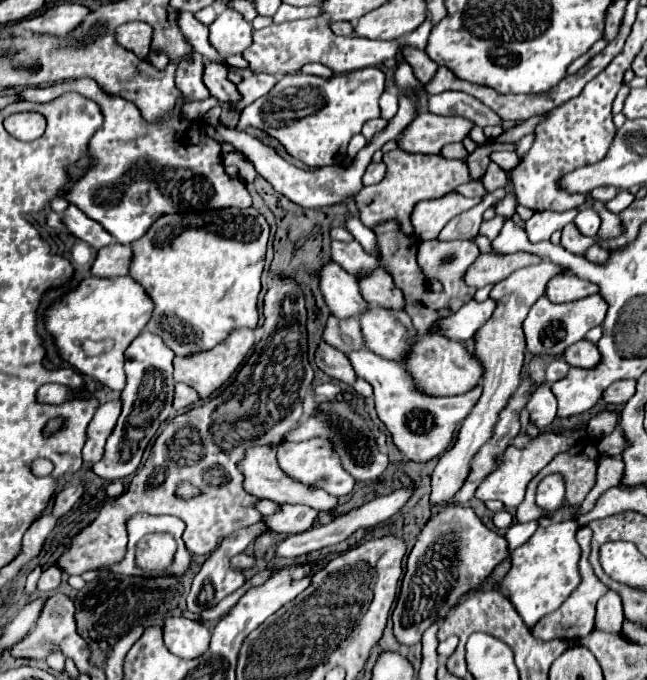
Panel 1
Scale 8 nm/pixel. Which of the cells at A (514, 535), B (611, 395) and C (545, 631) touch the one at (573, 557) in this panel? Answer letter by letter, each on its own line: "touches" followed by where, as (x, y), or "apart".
A: touches (526, 540)
B: apart
C: touches (578, 584)

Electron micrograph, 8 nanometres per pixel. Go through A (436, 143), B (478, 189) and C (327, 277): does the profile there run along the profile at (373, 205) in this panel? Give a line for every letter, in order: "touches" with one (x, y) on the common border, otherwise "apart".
A: touches (416, 152)
B: touches (462, 183)
C: apart

